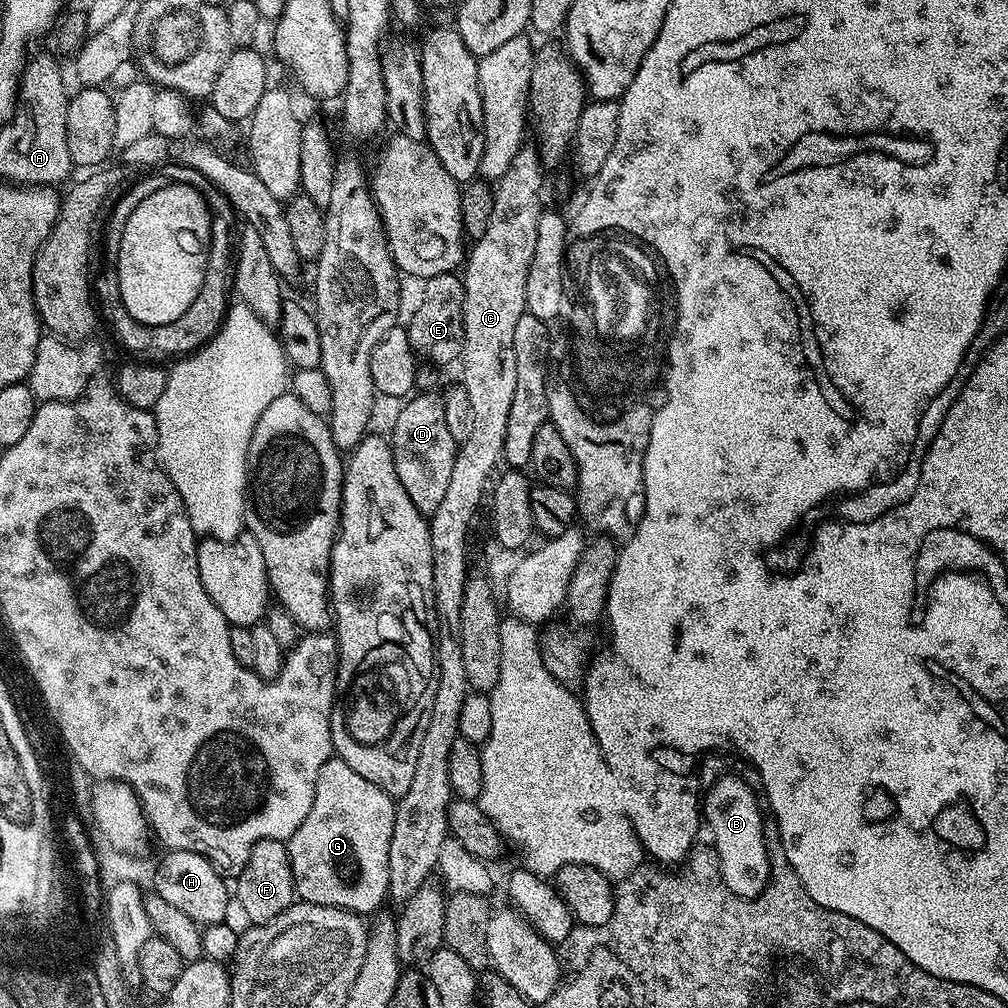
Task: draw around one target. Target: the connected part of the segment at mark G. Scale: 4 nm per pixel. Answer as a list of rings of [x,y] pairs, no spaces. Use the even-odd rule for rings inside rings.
[[[333,758],[325,762],[322,770],[318,774],[318,782],[314,790],[314,802],[310,806],[310,814],[306,814],[306,818],[302,822],[302,826],[298,826],[298,830],[294,830],[294,834],[286,841],[288,846],[288,857],[290,858],[290,866],[292,867],[292,877],[296,883],[296,896],[301,901],[309,904],[321,904],[323,907],[343,908],[350,906],[351,910],[359,914],[367,914],[366,912],[375,913],[386,895],[389,893],[388,886],[388,855],[390,854],[391,834],[394,833],[394,820],[397,805],[394,800],[387,796],[384,788],[374,786],[374,782],[370,782],[366,778],[362,778],[362,774],[358,774],[358,770],[354,770],[345,760]]]

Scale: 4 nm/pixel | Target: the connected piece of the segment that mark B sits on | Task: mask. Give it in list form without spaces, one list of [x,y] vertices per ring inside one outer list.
[[[724,780],[712,792],[712,796],[704,796],[702,816],[714,838],[712,846],[716,850],[724,885],[740,899],[757,898],[771,879],[772,865],[772,858],[769,858],[766,844],[762,840],[762,808],[754,808],[752,796],[740,782]]]

